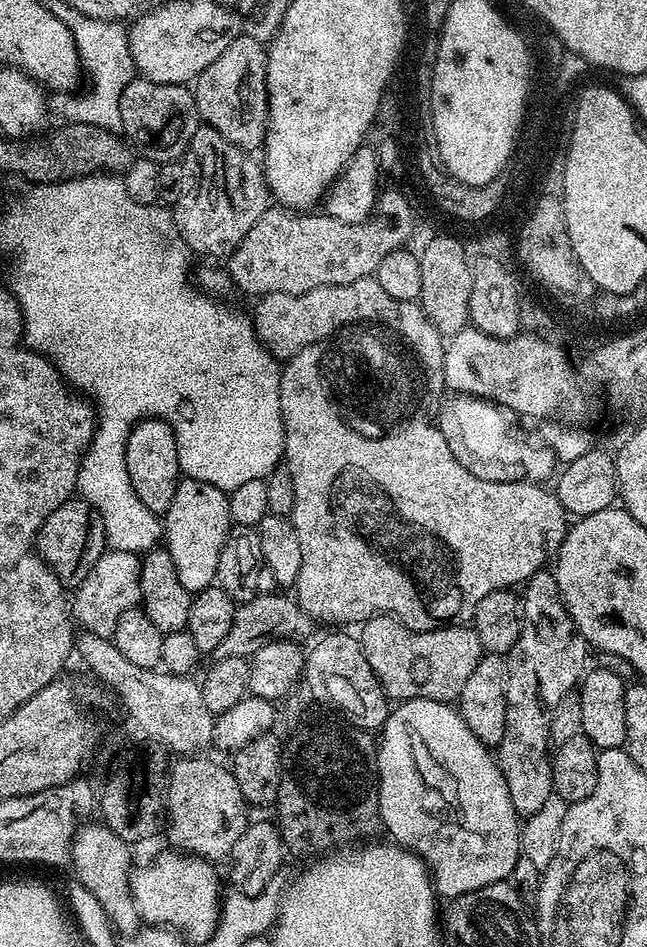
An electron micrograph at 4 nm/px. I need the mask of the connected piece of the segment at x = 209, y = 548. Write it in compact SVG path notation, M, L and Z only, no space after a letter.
M181 479L174 490L174 502L170 502L168 509L162 513L162 520L165 520L163 543L174 562L174 570L178 572L178 582L182 582L182 586L193 594L213 587L216 584L218 558L233 527L225 492L206 482Z

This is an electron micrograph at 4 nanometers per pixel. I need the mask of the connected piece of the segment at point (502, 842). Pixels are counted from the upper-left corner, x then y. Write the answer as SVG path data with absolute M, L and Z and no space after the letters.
M406 700L397 703L395 707L391 709L390 715L387 722L384 723L382 731L378 736L378 751L376 753L376 769L380 772L380 823L382 825L383 831L388 831L393 841L399 844L400 847L408 849L408 851L413 852L416 856L420 857L425 864L428 865L429 873L434 881L434 887L441 897L448 896L447 898L455 898L466 894L470 890L478 890L482 886L490 886L491 884L499 884L501 882L507 881L509 879L508 875L516 868L516 863L521 863L522 853L520 850L520 829L522 827L521 821L516 815L514 806L510 802L510 794L506 790L506 782L504 781L504 776L500 773L500 766L496 763L493 753L489 751L485 745L481 744L480 739L475 736L470 730L470 726L466 726L466 722L460 716L459 711L451 703L443 704L442 702L434 702L433 700Z

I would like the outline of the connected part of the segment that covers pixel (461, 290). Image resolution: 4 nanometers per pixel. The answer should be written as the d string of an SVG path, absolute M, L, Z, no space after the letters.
M433 235L433 240L419 253L422 266L422 290L418 303L445 338L457 336L469 327L470 294L472 293L472 266L465 255L465 245L450 235Z

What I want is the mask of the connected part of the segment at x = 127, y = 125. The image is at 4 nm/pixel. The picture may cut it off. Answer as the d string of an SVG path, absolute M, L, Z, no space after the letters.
M138 76L124 88L119 106L125 137L141 157L159 164L181 159L200 127L195 93L187 85L154 83Z

